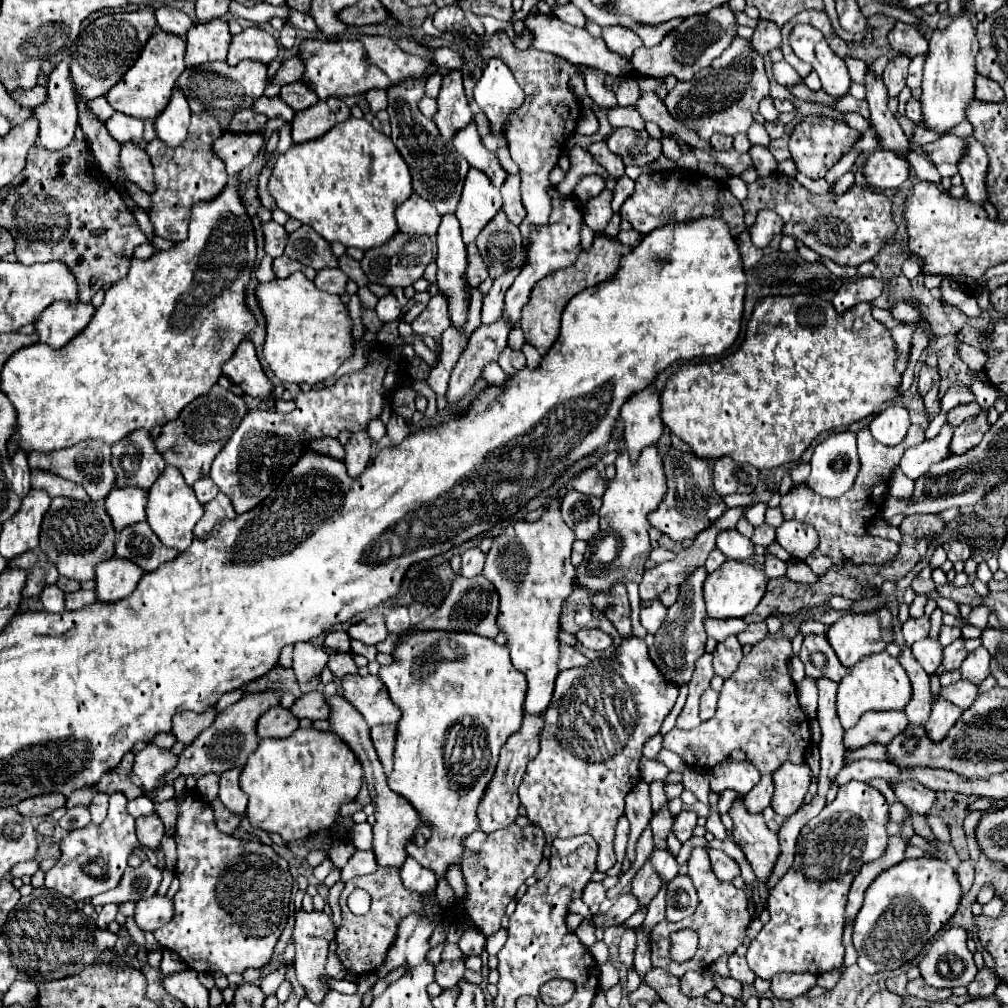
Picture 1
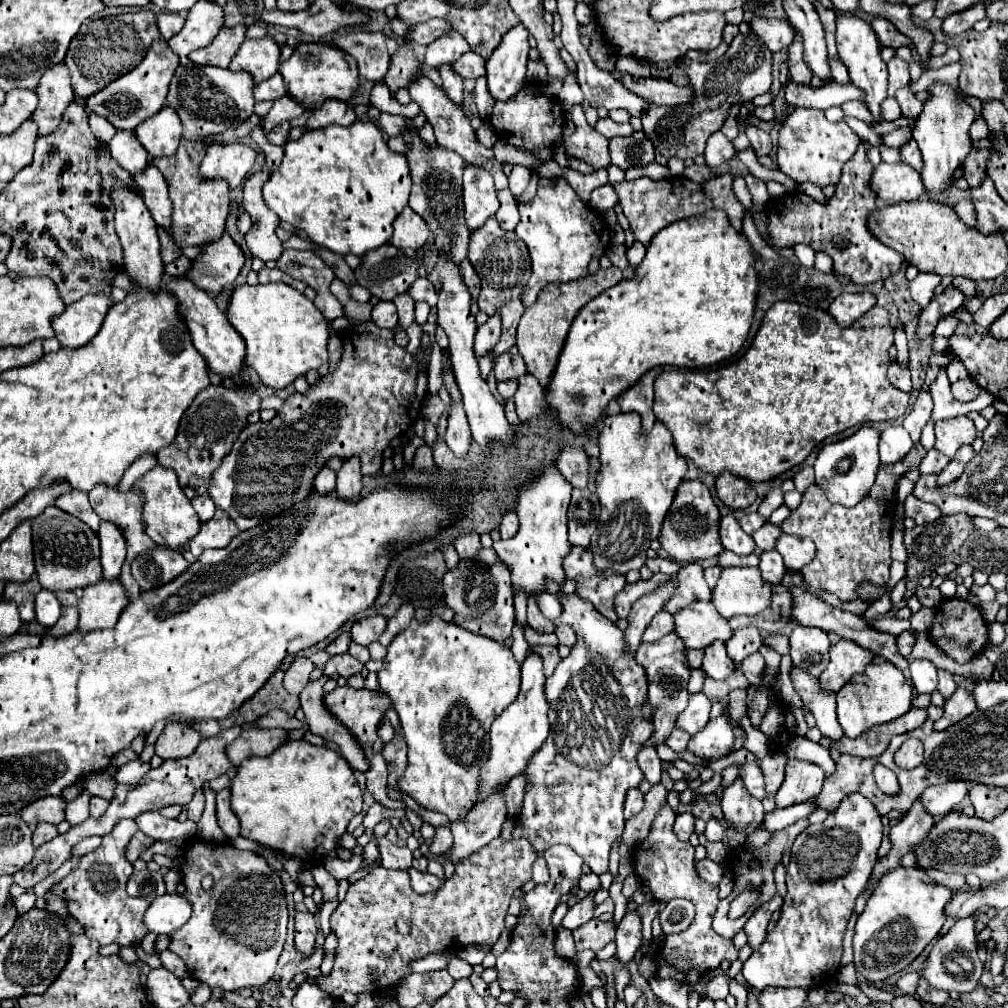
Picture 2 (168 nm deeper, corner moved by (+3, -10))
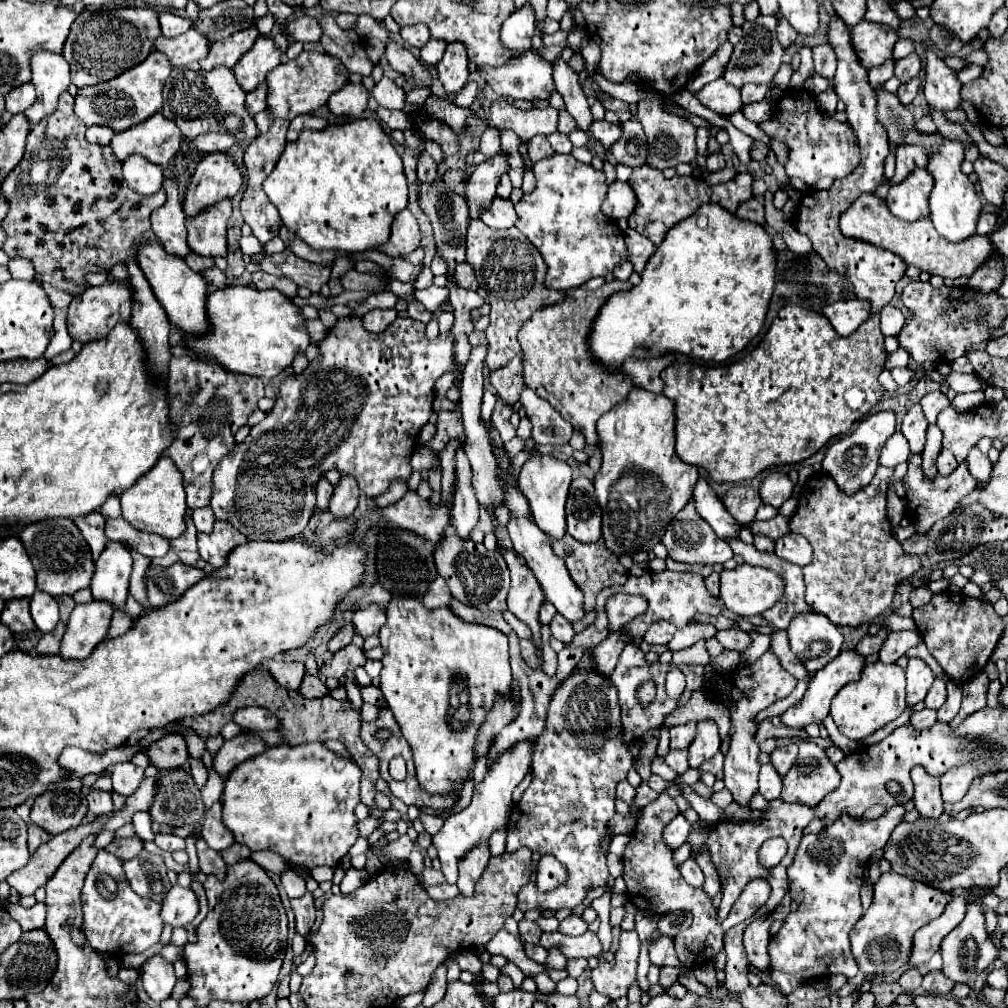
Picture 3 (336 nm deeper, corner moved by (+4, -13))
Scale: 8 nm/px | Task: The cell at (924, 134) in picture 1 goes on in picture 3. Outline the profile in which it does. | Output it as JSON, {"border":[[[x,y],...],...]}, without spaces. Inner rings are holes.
{"border":[[[900,145],[896,149],[896,173],[894,183],[906,179],[906,175],[914,169],[926,167],[926,151],[918,145]]]}

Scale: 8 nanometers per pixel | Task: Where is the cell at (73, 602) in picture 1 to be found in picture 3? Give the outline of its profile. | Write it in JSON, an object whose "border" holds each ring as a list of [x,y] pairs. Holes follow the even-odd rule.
{"border":[[[60,621],[54,631],[46,633],[46,635],[38,641],[36,653],[44,653],[44,655],[54,655],[54,653],[58,653],[58,651],[60,651],[62,637],[64,637],[64,631],[66,631],[66,625]]]}

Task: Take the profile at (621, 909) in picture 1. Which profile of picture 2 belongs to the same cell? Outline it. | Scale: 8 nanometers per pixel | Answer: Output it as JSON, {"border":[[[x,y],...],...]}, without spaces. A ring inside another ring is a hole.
{"border":[[[589,920],[587,924],[573,930],[575,948],[577,950],[601,950],[609,942],[615,940],[615,926],[613,922],[601,922],[601,920]]]}

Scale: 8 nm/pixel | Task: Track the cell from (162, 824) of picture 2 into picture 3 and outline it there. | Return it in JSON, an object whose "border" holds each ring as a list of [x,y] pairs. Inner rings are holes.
{"border":[[[158,833],[154,837],[154,843],[164,851],[180,851],[180,849],[184,849],[184,839],[178,837],[178,835],[172,835],[172,833]]]}

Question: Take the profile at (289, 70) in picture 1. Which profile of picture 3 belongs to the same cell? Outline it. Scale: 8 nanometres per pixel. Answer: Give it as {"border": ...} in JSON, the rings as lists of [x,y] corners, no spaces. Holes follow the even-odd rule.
{"border":[[[262,83],[254,91],[246,95],[246,111],[254,117],[260,111],[266,111],[266,97],[268,97],[268,85]]]}

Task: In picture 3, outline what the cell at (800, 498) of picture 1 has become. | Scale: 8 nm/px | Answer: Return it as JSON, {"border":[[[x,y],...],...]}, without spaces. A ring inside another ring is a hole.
{"border":[[[878,467],[872,483],[852,497],[842,497],[836,483],[822,471],[802,485],[790,531],[806,537],[814,549],[812,563],[804,567],[806,603],[838,627],[858,627],[882,615],[892,603],[896,585],[920,569],[920,559],[904,553],[886,517],[886,491],[892,475],[894,469]]]}

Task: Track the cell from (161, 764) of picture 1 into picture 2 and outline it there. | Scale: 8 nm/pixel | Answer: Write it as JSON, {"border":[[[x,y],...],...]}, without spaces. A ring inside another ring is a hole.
{"border":[[[137,758],[137,760],[129,760],[127,764],[123,764],[123,766],[117,770],[115,780],[117,780],[117,784],[129,784],[129,786],[133,786],[133,784],[137,784],[147,772],[149,772],[149,764]]]}

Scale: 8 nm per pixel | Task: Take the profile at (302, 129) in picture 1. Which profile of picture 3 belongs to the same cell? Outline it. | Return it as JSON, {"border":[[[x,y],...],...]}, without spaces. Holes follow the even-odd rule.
{"border":[[[348,83],[346,87],[342,87],[342,91],[336,91],[328,99],[328,109],[336,117],[346,115],[356,119],[356,117],[362,117],[366,109],[366,101],[368,101],[368,91],[364,89],[364,85]]]}

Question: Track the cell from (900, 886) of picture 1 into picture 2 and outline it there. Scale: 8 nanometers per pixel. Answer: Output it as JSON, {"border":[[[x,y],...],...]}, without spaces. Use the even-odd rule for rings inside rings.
{"border":[[[899,866],[887,872],[855,924],[853,950],[857,972],[869,982],[879,982],[907,968],[939,934],[945,922],[943,910],[951,896],[953,892],[947,886],[933,882],[927,872],[917,866]]]}

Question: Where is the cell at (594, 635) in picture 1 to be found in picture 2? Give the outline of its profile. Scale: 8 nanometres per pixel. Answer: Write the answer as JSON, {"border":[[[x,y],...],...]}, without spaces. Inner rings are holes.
{"border":[[[567,624],[557,626],[557,628],[555,628],[555,634],[557,634],[557,638],[559,638],[559,644],[565,644],[565,646],[569,646],[569,648],[573,648],[575,642],[577,642],[577,636],[575,636],[573,628],[567,626]]]}

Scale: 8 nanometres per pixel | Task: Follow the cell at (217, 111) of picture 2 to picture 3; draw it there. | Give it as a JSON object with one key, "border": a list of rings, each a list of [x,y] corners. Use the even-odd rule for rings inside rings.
{"border":[[[198,63],[186,67],[172,67],[172,73],[164,85],[162,115],[172,119],[186,139],[196,139],[202,133],[228,133],[240,143],[252,141],[258,135],[254,119],[244,109],[246,91],[236,81],[236,75],[228,67],[214,67],[210,71],[200,69]]]}

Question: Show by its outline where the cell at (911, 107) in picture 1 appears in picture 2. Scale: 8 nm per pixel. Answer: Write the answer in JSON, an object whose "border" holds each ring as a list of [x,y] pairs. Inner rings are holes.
{"border":[[[903,88],[895,94],[901,110],[903,110],[903,116],[919,116],[921,110],[923,110],[923,102],[909,90],[909,88]]]}

